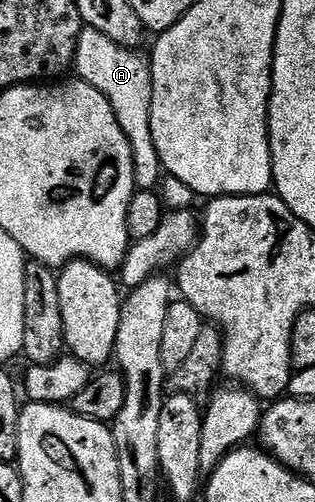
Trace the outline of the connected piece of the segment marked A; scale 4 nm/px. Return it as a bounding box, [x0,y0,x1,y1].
[73,26,165,191]

